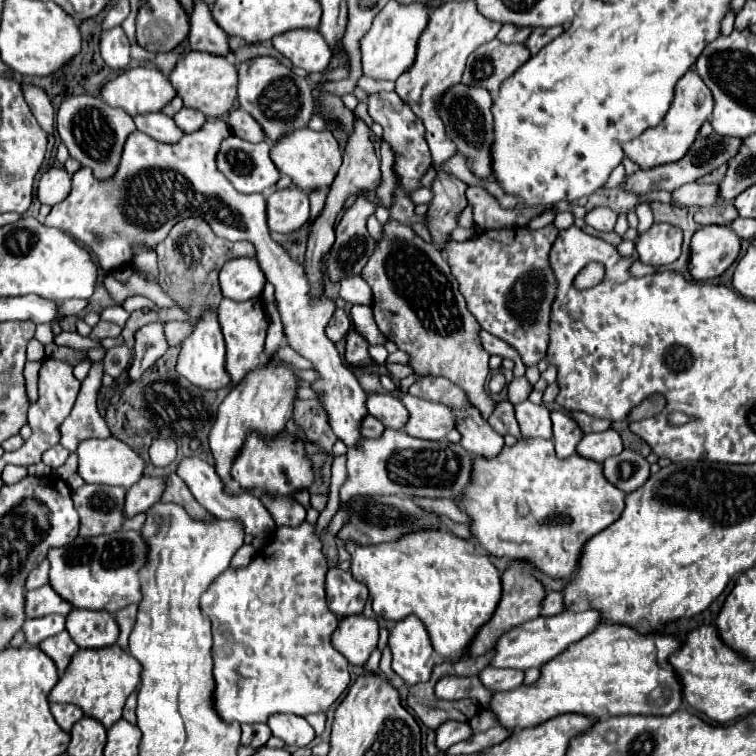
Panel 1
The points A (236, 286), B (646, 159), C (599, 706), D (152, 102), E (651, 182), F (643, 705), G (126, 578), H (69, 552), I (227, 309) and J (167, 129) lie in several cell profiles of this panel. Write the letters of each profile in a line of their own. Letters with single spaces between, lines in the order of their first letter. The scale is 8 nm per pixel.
A
B
C F
D
E
G H
I
J

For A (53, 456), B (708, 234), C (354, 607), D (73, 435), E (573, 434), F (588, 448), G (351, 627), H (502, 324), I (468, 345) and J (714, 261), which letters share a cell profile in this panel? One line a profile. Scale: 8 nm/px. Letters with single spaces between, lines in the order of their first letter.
A
B J
C
D
E
F
G
H
I

